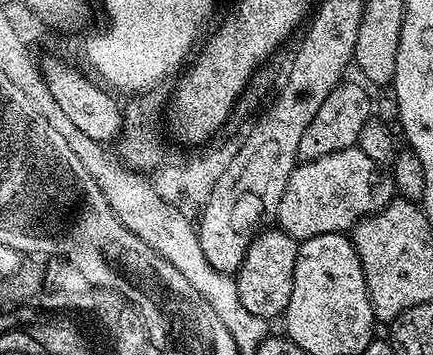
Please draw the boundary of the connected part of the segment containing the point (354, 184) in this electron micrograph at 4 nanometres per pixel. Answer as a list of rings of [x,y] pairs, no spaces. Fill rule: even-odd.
[[[350,146],[347,150],[332,152],[294,167],[281,197],[276,222],[288,236],[299,240],[350,232],[360,219],[377,214],[395,197],[393,177],[368,160],[357,146]]]

